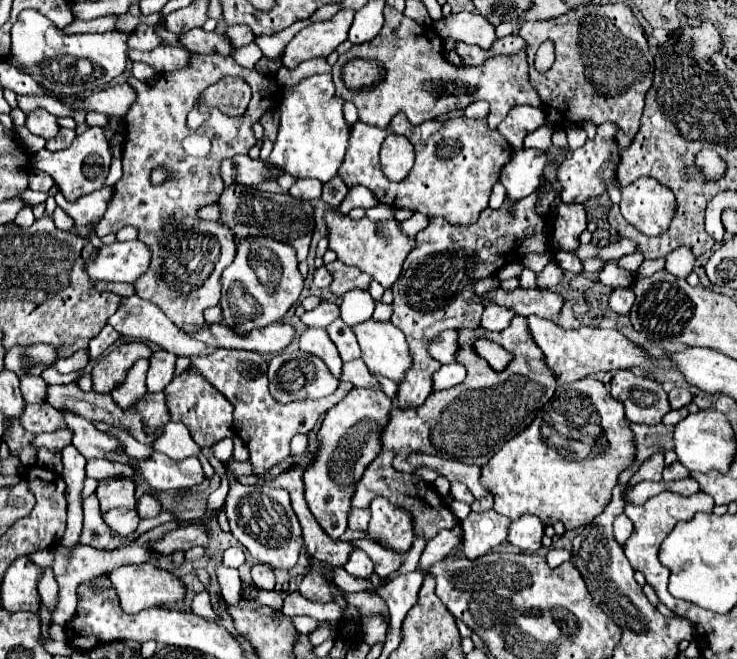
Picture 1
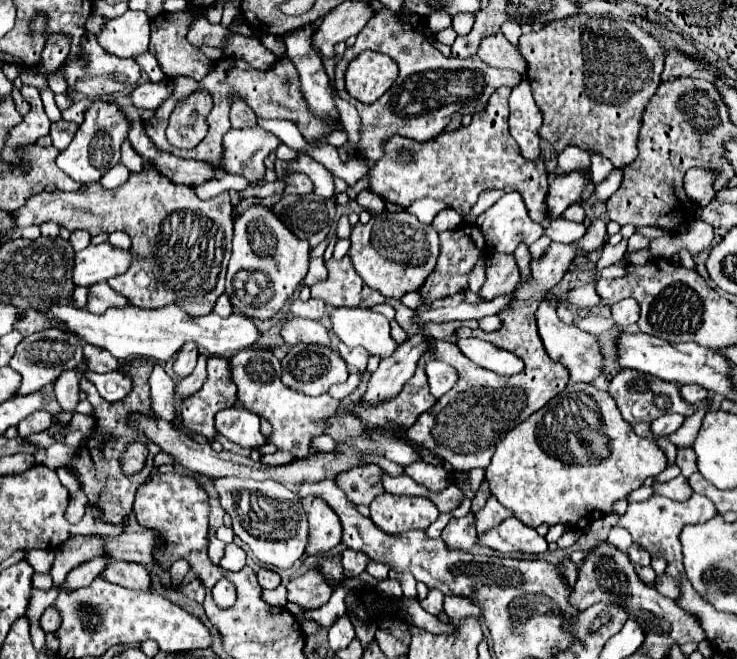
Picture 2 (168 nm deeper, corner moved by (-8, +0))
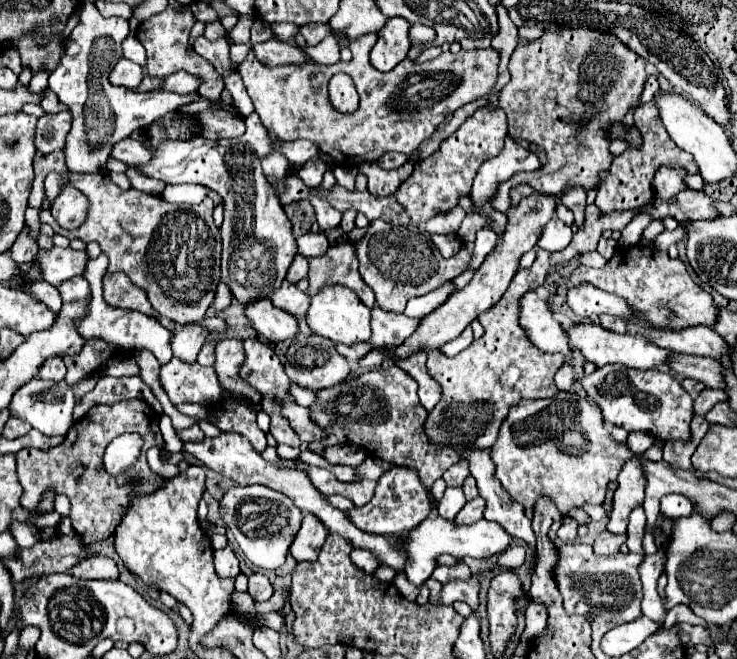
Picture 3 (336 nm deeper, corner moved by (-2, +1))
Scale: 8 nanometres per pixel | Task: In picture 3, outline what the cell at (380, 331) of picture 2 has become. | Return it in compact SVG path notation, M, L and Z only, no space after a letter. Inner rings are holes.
M326 286L322 292L318 292L308 310L308 326L314 334L330 338L334 344L358 344L358 342L368 342L372 336L372 312L366 304L358 300L358 296L344 286Z

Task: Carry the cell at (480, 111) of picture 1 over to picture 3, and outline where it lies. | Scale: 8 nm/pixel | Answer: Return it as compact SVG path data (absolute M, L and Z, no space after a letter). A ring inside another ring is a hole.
M415 150L411 155L412 160L408 160L398 170L382 170L374 162L364 162L360 166L360 172L368 176L368 192L374 194L374 196L388 196L388 194L392 194L398 188L400 180L402 178L406 180L408 174L412 172L414 162L416 162L414 159L417 157L417 154L418 150Z

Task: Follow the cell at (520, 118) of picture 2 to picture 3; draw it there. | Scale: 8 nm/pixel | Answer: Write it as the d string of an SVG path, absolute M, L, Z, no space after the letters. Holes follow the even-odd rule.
M506 134L504 150L492 160L486 160L486 164L482 164L482 168L474 178L474 186L470 192L472 212L480 212L484 206L488 206L490 200L496 196L498 186L506 182L510 176L522 170L538 170L538 168L540 168L538 156L528 148L520 146L510 134Z

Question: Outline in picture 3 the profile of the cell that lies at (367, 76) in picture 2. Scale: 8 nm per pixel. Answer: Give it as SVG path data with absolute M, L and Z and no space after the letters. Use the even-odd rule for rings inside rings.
M392 16L378 32L378 42L370 52L370 62L376 70L390 72L396 64L400 64L410 48L410 22L402 16Z

